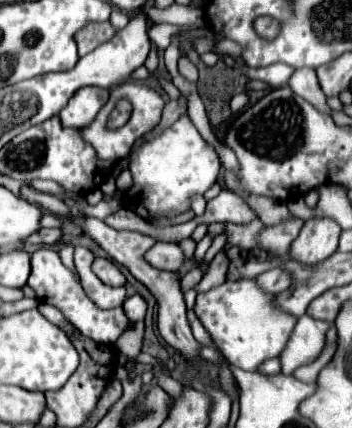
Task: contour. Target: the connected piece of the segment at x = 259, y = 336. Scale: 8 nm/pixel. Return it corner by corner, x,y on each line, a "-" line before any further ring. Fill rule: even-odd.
255,278
247,280
225,280
223,284
197,294
195,314
209,332
211,342
217,350
235,366
243,370
255,370
263,360
279,356
295,328
297,318
279,310
273,304
273,294
261,290

